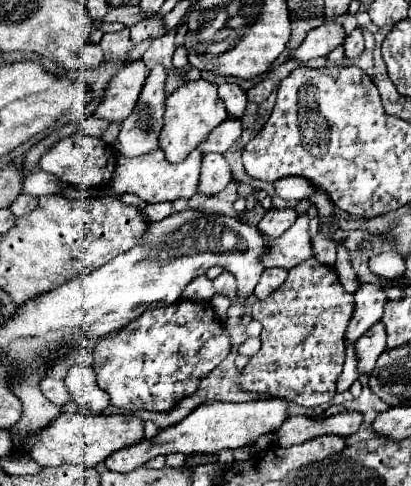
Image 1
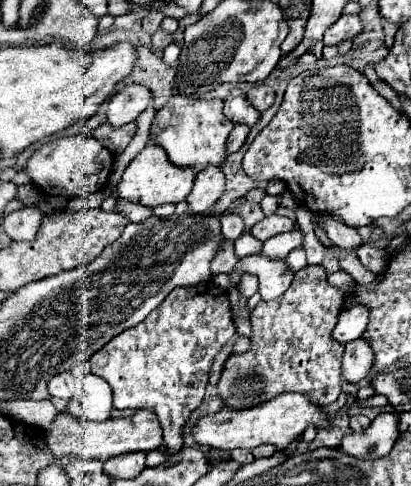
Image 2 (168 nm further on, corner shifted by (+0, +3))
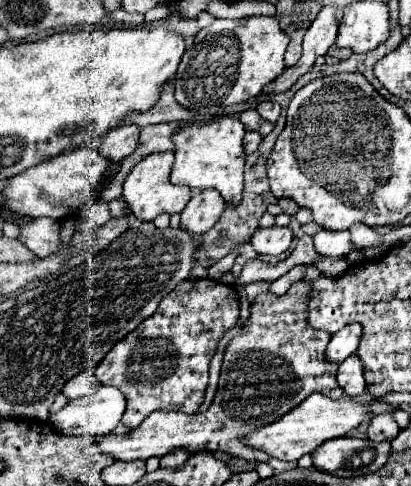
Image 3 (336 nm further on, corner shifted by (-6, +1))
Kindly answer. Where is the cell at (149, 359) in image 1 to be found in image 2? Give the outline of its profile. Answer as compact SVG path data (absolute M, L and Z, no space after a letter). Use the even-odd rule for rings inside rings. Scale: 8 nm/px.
M212 280L196 286L178 286L158 306L152 318L112 338L90 358L92 372L104 378L114 390L114 408L148 408L158 414L164 430L164 452L176 454L184 440L182 430L192 410L204 398L208 372L216 352L234 336L228 292ZM148 320L152 324L148 324Z

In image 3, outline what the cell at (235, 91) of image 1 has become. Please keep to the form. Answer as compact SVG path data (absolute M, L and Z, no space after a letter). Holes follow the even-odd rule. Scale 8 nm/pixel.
M248 108L248 110L240 112L238 118L240 118L242 124L246 126L246 130L256 130L256 132L260 132L262 136L268 136L268 134L272 132L272 128L274 128L274 124L268 122L268 120L264 120L262 116L258 116L258 112L256 112L254 108Z

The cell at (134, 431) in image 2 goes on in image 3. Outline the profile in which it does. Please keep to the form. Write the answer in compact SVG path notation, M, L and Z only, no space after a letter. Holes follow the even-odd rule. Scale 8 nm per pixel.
M306 280L294 282L284 296L276 296L272 292L262 292L256 302L250 306L250 316L248 322L242 328L242 334L234 336L232 342L228 344L224 352L224 362L222 362L222 372L220 372L220 382L218 390L214 396L212 406L204 414L180 414L180 412L152 412L138 428L128 430L126 434L106 434L106 436L94 436L92 440L100 446L100 450L114 460L148 460L152 456L166 456L172 448L190 448L190 454L202 452L202 450L220 450L228 452L238 458L254 460L254 462L268 462L268 454L258 452L250 446L244 446L240 442L242 434L248 434L256 430L258 426L270 424L272 420L278 420L286 412L290 412L296 404L300 404L306 396L312 392L322 392L322 394L332 394L332 390L338 388L336 382L336 370L338 364L332 364L324 352L328 346L328 332L324 330L314 330L308 324L308 300L312 298L312 286Z

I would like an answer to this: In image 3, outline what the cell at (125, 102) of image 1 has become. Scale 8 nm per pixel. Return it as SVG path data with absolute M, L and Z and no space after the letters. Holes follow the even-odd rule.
M120 124L120 128L114 128L112 132L106 134L100 146L100 154L110 158L112 162L120 162L136 148L138 134L140 134L140 128L136 124Z

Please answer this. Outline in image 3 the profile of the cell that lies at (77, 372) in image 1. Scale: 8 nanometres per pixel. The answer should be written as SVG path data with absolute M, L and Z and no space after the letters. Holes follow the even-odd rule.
M102 384L94 394L68 402L60 412L52 414L48 420L56 430L60 430L68 436L78 436L78 434L80 436L98 436L98 434L110 434L116 428L116 424L120 422L120 418L124 414L124 408L126 408L124 394L118 388Z

